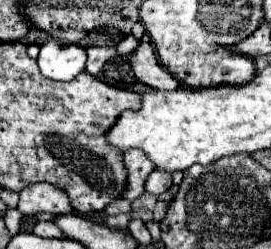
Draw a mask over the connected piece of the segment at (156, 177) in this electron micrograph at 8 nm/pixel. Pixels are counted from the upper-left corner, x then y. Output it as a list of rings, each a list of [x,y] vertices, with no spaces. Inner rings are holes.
[[[155,169],[155,171],[149,175],[149,179],[147,179],[145,191],[147,191],[147,193],[153,193],[153,195],[161,195],[161,193],[165,193],[165,191],[173,185],[171,175],[173,175],[171,171]]]

